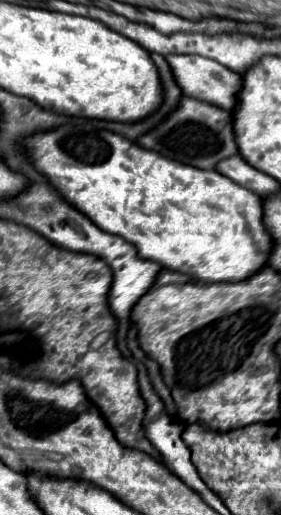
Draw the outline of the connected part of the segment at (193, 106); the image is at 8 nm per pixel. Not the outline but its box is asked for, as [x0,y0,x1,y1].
[138,96,238,170]

